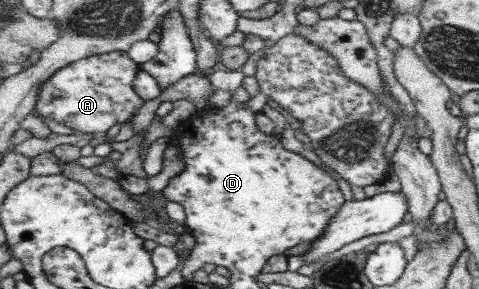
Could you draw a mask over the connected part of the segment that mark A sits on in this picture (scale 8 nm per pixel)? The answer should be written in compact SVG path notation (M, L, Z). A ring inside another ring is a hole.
M127 52L95 55L70 64L55 73L42 86L37 98L37 113L45 119L53 119L82 133L101 134L109 131L113 125L129 122L131 117L145 100L135 89L135 77L142 65L130 59Z

